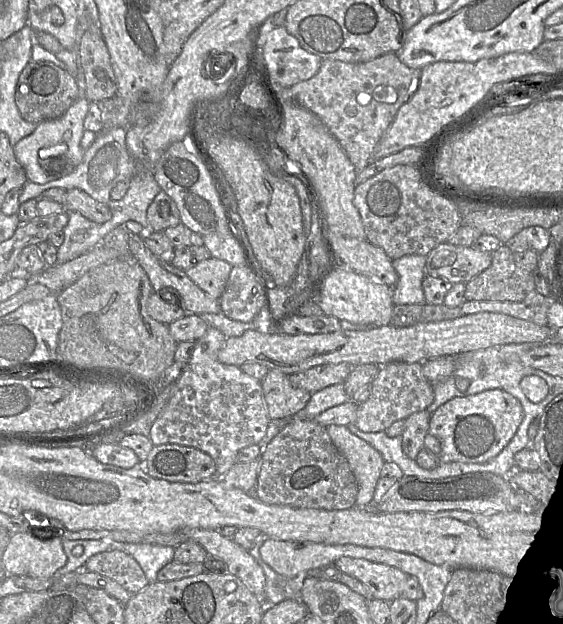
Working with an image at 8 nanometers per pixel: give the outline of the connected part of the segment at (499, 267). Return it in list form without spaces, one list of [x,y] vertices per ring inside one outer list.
[[[505,244],[492,252],[491,265],[466,283],[466,301],[520,302],[535,290],[534,273],[523,270],[514,260],[514,252]]]

